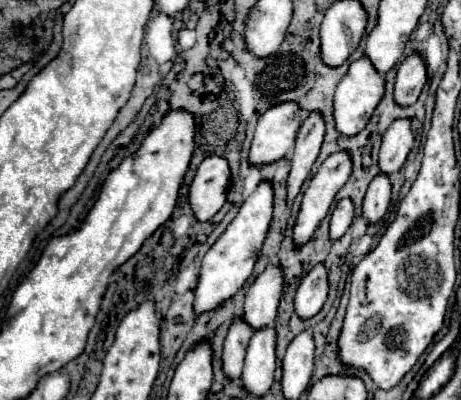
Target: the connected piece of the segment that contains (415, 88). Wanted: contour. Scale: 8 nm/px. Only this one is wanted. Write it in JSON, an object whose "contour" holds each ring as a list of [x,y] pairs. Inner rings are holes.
{"contour":[[[418,52],[410,54],[398,68],[394,98],[398,104],[414,104],[420,96],[422,86],[426,84],[426,64]]]}

